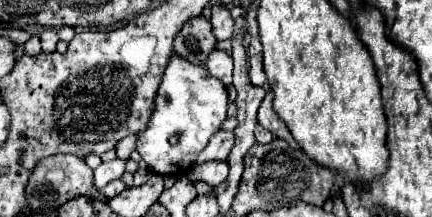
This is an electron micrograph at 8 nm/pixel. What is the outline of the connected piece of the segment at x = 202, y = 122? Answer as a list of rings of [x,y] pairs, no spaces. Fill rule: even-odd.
[[[172,54],[162,76],[148,126],[138,134],[136,150],[140,152],[144,164],[162,176],[186,174],[192,168],[192,160],[196,160],[198,152],[208,144],[208,140],[226,120],[226,106],[228,92],[220,80],[210,76],[204,66],[196,66],[182,56]],[[170,136],[176,136],[178,142],[170,144]]]

